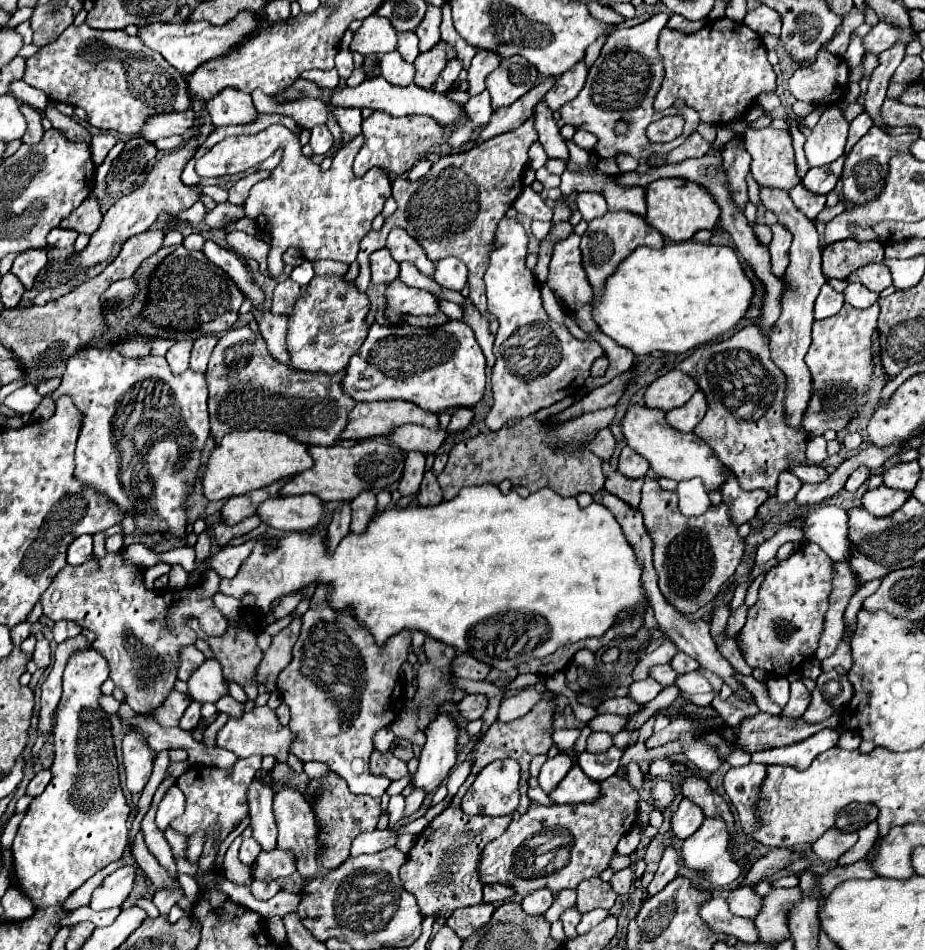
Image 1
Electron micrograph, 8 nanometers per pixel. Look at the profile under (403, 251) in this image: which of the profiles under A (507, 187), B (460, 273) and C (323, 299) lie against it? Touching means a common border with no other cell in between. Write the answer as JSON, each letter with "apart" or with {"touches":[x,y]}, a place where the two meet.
{"A":{"touches":[411,237]},"B":{"touches":[433,268]},"C":"apart"}

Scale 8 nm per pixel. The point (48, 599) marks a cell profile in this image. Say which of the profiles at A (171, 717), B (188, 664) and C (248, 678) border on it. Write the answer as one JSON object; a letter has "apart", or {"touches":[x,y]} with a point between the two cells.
{"A":{"touches":[159,704]},"B":{"touches":[178,658]},"C":{"touches":[191,627]}}

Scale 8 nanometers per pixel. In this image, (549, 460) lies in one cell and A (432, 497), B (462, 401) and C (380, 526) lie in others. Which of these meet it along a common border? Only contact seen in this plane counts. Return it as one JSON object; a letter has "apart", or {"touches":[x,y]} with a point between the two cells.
{"A":{"touches":[440,488]},"B":"apart","C":{"touches":[470,486]}}

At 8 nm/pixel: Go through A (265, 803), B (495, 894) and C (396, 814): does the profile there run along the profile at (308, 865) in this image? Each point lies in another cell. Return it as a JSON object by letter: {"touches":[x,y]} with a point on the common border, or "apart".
{"A":{"touches":[274,817]},"B":"apart","C":"apart"}

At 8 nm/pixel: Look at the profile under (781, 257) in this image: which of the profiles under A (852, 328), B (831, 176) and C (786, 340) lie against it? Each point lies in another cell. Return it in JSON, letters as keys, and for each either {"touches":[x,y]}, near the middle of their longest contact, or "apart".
{"A":"apart","B":"apart","C":{"touches":[789,246]}}

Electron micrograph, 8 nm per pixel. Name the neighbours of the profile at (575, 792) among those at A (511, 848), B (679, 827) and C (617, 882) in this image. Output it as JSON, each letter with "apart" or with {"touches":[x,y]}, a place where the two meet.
{"A":{"touches":[583,802]},"B":"apart","C":"apart"}

